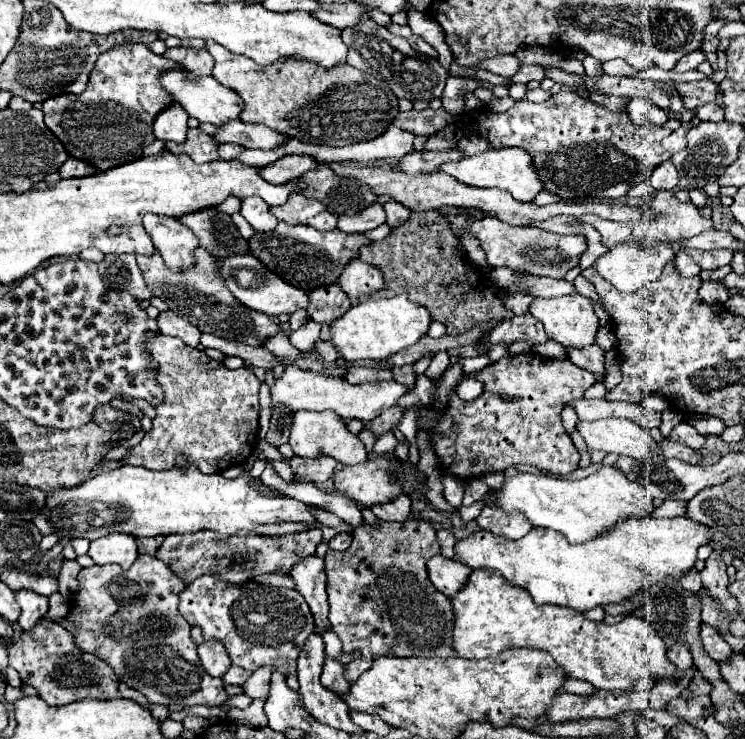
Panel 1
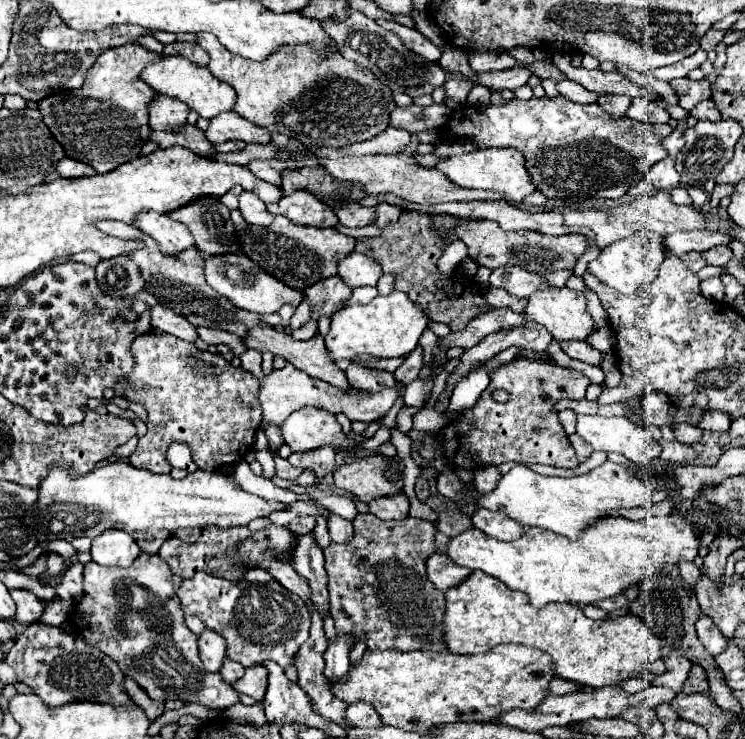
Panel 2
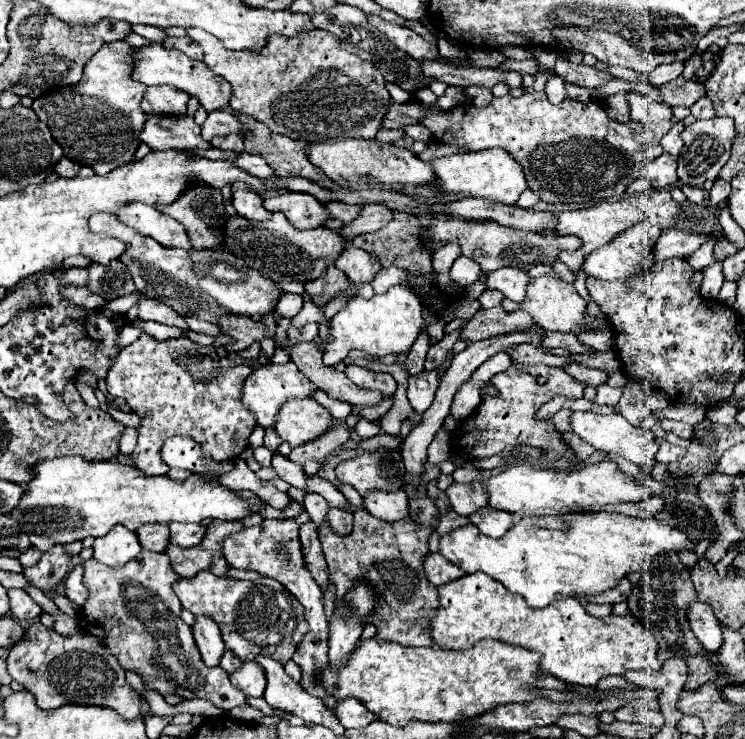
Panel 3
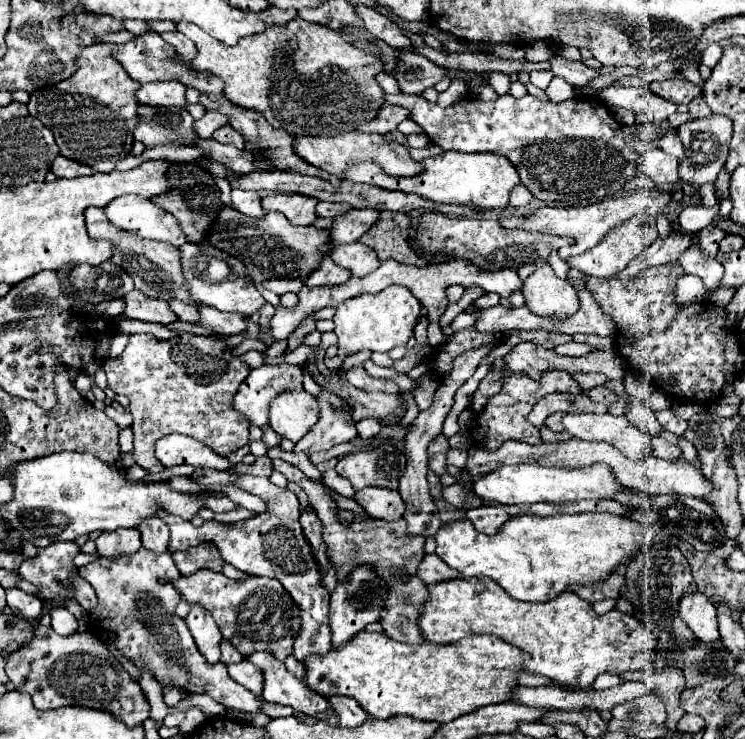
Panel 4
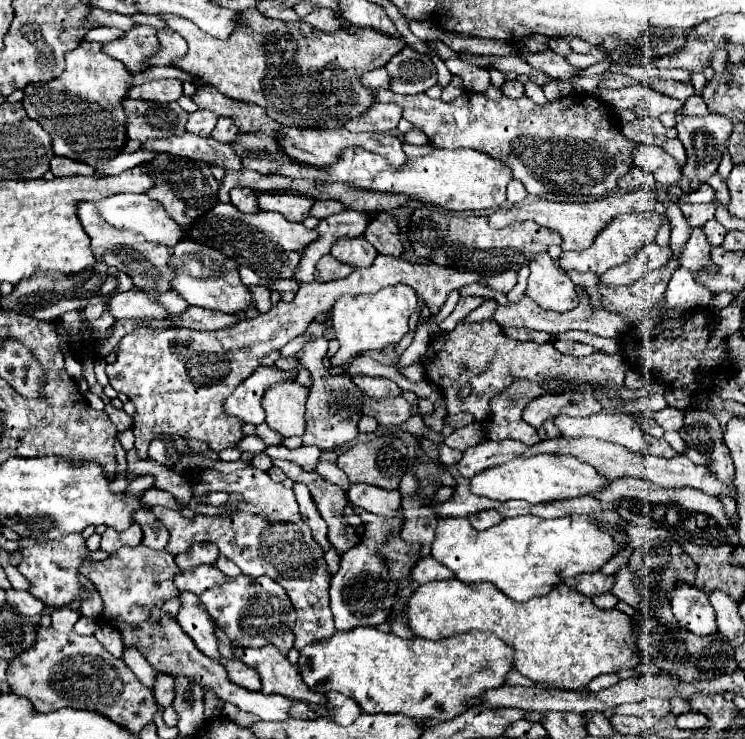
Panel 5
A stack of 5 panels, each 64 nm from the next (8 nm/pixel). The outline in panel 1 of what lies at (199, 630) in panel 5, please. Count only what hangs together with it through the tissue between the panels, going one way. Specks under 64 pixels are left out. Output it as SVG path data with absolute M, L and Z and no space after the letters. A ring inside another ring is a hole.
M204 640L198 646L198 656L210 676L222 676L230 666L230 658L220 640Z

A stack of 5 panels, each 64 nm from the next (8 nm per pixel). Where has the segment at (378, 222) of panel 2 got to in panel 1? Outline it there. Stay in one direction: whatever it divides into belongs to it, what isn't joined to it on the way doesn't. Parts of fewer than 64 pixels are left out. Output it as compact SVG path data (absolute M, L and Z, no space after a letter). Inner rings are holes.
M394 200L384 204L384 212L386 212L386 224L392 226L392 228L400 226L410 216L410 210L404 208L400 202L394 202Z

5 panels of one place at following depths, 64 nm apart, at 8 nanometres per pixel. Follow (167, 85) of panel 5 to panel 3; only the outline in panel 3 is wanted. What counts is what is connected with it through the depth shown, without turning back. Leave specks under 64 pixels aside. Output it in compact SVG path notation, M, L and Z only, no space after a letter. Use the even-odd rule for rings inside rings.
M146 88L142 98L142 110L148 114L180 114L186 112L188 94L178 88Z

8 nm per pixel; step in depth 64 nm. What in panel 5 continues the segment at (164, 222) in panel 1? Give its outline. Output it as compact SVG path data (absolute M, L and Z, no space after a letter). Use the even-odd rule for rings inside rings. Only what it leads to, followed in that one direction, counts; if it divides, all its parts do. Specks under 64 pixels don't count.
M116 194L116 196L108 196L106 200L96 202L96 210L100 210L100 216L110 226L138 232L150 242L160 242L160 244L174 246L176 242L180 242L184 238L180 226L166 214L162 204L156 204L156 200L150 200L146 194Z

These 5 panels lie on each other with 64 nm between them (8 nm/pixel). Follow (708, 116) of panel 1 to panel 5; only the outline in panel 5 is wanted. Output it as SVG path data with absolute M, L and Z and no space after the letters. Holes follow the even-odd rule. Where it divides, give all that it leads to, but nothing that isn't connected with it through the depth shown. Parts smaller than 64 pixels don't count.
M694 94L694 96L690 96L690 98L684 102L682 112L688 114L688 116L704 116L704 114L708 114L708 108L706 108L702 96L696 96L696 94Z

